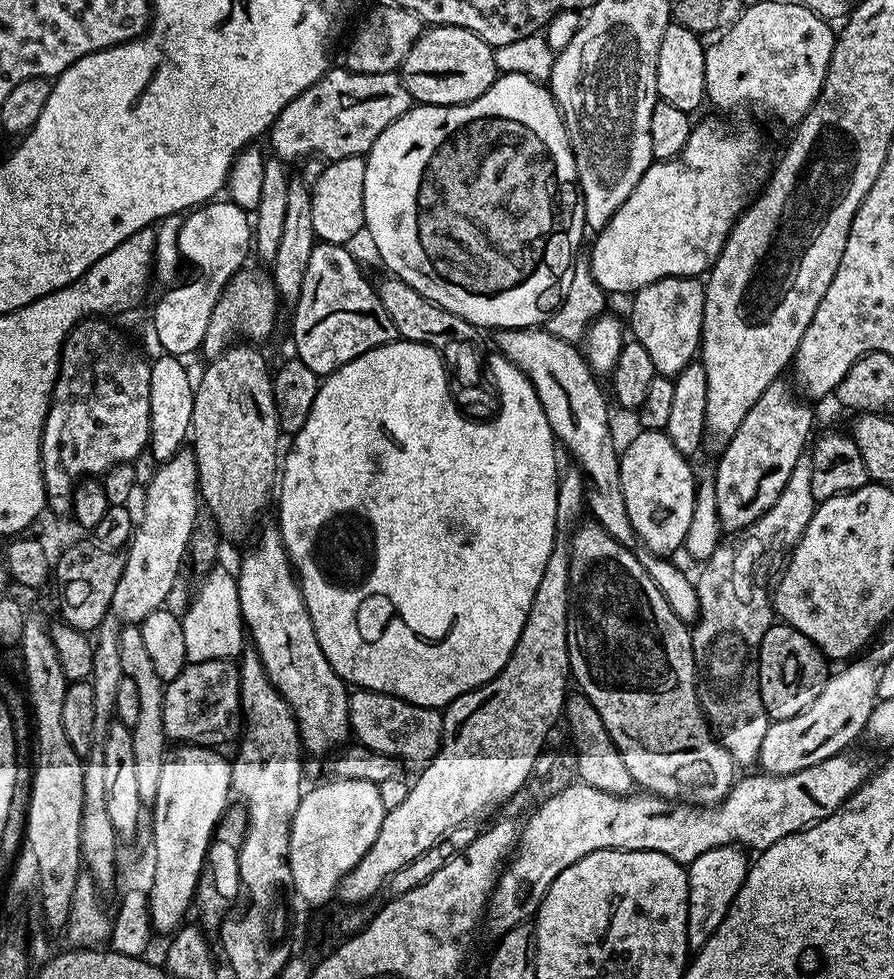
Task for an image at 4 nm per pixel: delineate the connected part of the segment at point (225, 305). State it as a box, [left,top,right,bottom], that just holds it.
[200,269,280,361]

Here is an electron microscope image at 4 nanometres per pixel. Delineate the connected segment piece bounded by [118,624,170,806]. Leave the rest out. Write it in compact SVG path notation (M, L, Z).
M125 624L121 627L118 638L118 655L122 661L122 670L126 678L134 678L134 686L138 689L140 709L138 722L132 727L134 738L134 759L136 759L138 798L141 805L152 806L156 803L158 794L158 778L162 775L164 758L170 748L170 741L164 735L162 722L162 706L164 705L164 685L166 681L158 678L158 673L146 651L139 627L135 624Z

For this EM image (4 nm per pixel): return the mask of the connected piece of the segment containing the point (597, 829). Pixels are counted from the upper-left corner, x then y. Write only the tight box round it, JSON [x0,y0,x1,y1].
[487,752,870,934]

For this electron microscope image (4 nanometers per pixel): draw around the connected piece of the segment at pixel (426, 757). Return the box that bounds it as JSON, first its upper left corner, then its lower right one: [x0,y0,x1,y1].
[348,688,444,766]

